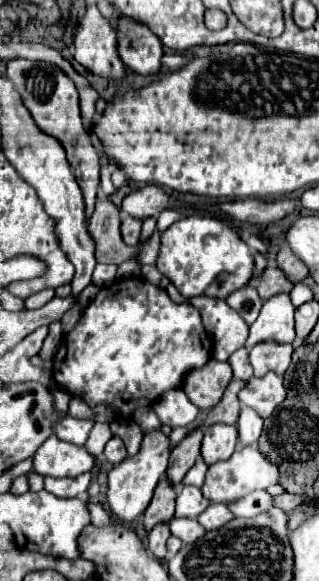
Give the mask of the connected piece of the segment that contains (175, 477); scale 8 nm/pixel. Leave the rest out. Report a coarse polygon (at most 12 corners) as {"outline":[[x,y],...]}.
{"outline":[[192,431],[170,455],[166,479],[178,487],[200,455],[202,431]]}

